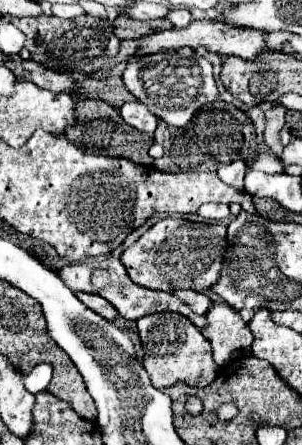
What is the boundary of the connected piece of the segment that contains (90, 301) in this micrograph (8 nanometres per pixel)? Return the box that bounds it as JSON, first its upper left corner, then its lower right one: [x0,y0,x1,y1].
[78,293,116,321]

